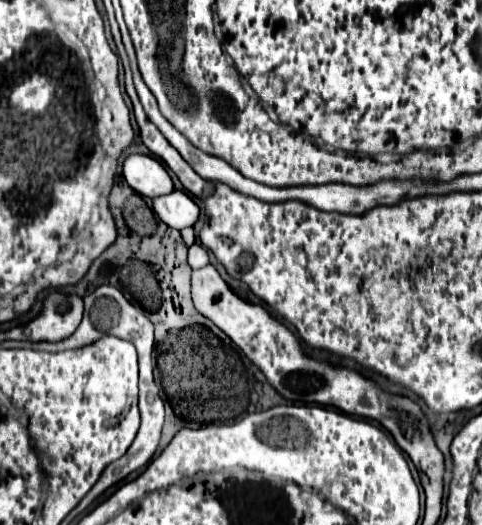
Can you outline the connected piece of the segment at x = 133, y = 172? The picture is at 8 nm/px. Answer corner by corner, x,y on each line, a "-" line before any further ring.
131,153
123,161
123,177
139,195
157,197
173,191
173,181
167,169
153,157

